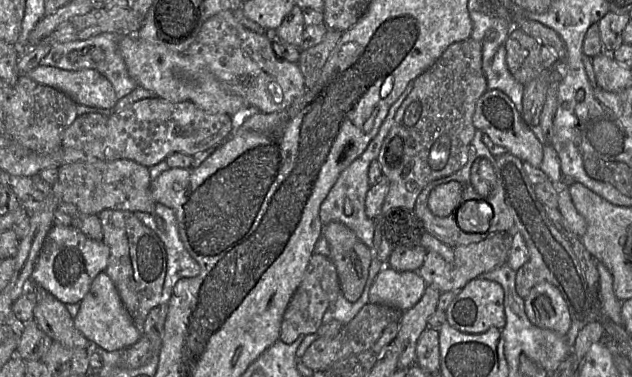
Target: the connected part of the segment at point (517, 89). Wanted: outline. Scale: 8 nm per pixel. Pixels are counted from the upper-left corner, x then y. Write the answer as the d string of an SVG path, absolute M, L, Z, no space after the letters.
M501 45L495 53L489 69L485 72L488 89L504 92L515 104L517 111L523 112L524 85L515 80L506 64L506 49Z

